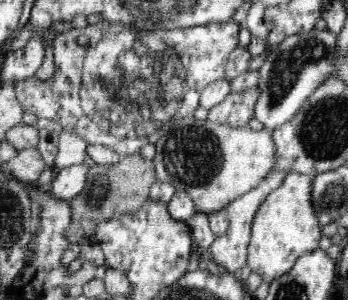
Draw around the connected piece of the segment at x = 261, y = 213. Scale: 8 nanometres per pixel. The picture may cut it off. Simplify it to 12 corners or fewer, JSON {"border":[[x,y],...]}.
{"border":[[289,173],[251,226],[247,265],[267,283],[319,248],[315,178]]}

